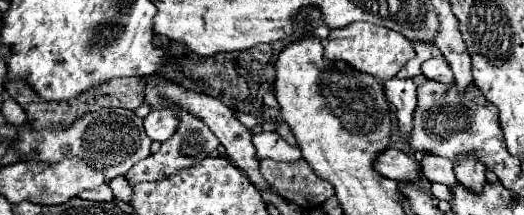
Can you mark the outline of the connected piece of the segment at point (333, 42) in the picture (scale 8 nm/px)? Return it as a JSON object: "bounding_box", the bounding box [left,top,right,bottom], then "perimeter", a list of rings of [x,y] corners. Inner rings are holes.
{"bounding_box":[323,23,415,83],"perimeter":[[[351,23],[341,29],[331,29],[329,37],[323,39],[323,49],[327,59],[343,59],[351,67],[375,75],[381,83],[389,77],[395,77],[397,71],[415,57],[413,41],[407,39],[405,35],[391,31],[387,27],[371,25],[371,23]]]}

